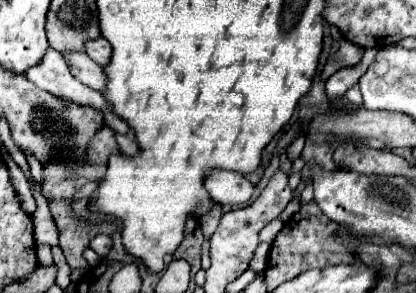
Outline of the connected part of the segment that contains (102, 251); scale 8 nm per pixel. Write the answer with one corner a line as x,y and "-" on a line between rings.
96,236
92,242
90,242
90,248
94,248
100,256
106,256
112,248
112,238
110,236

